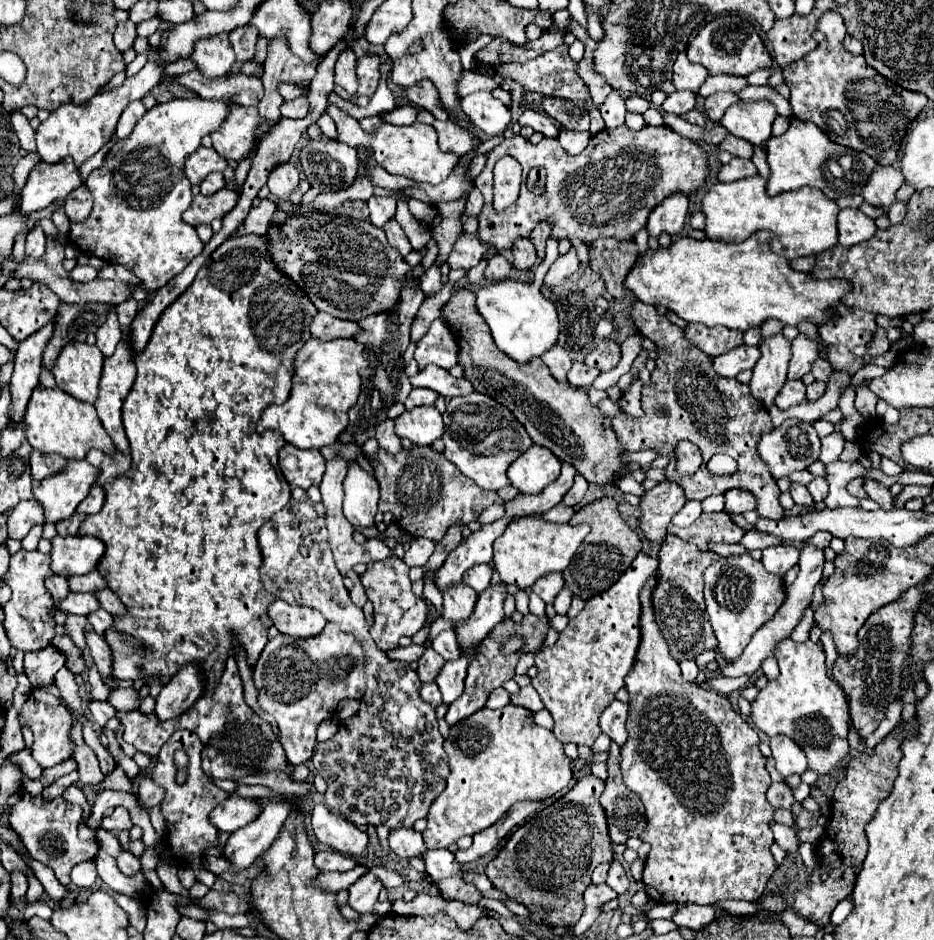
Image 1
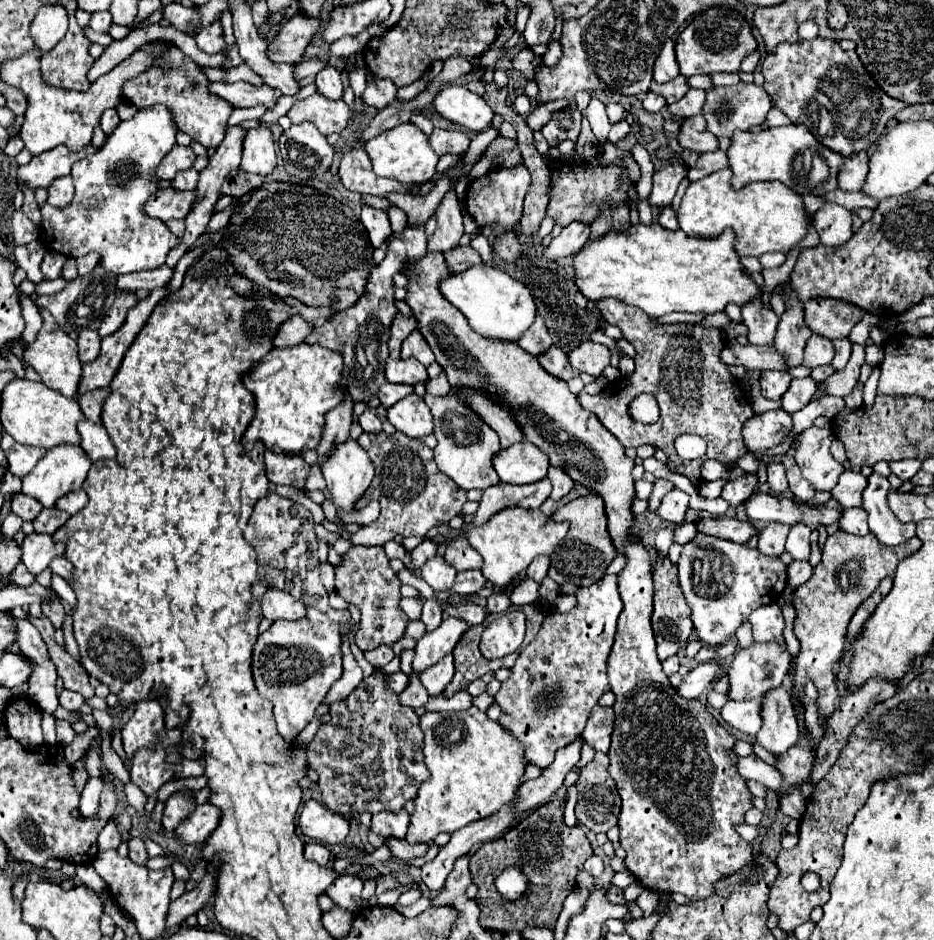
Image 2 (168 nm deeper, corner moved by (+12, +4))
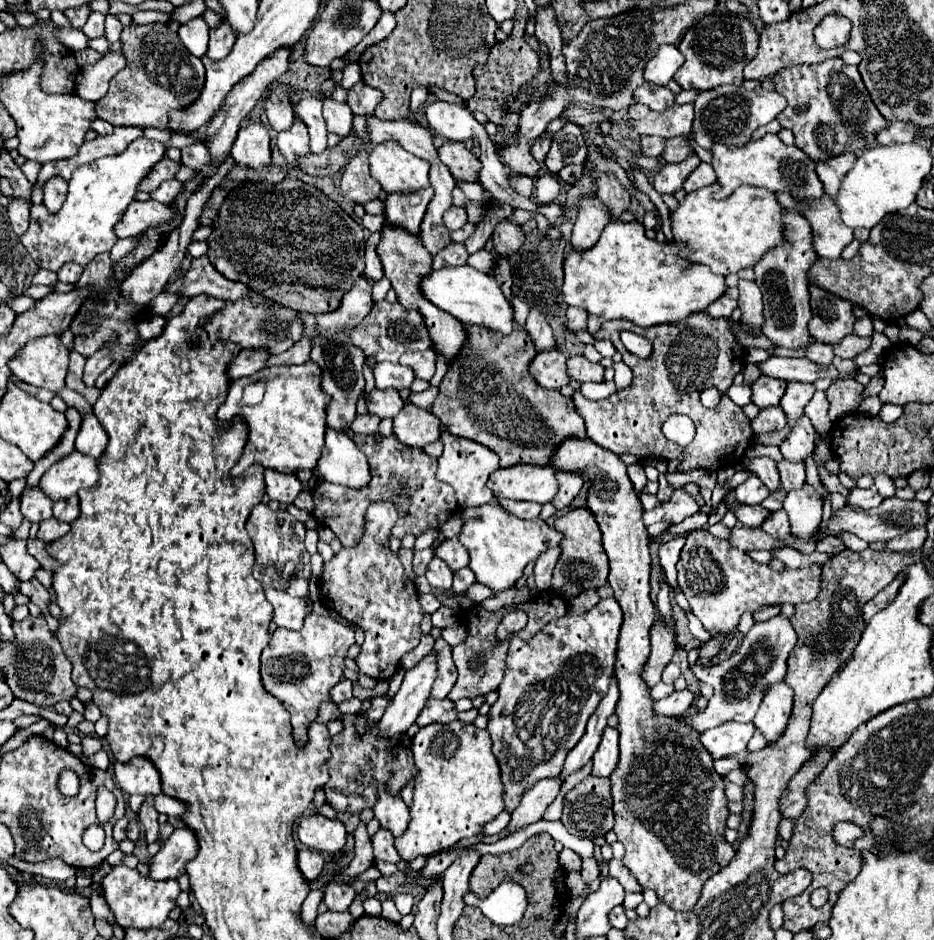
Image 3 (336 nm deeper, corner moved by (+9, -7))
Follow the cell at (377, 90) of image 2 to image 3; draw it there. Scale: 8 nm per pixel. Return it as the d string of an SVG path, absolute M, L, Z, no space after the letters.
M357 82L353 88L347 90L347 104L355 116L357 114L373 114L379 100L383 100L383 94L375 88L369 88L363 82Z

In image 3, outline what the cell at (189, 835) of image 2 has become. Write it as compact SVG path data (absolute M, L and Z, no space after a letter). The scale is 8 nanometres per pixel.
M189 828L175 830L163 844L161 850L149 862L149 876L151 880L171 880L183 874L187 860L195 858L195 850L199 850L195 832Z

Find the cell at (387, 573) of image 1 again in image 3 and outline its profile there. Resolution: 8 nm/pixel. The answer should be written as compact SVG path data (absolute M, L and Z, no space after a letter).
M391 500L371 502L365 514L365 532L357 546L341 548L325 562L319 580L321 602L363 628L365 642L355 662L359 672L375 680L389 680L397 672L401 656L419 644L419 622L425 614L419 604L415 582L405 574L397 554L389 548L389 536L395 522L397 508Z

